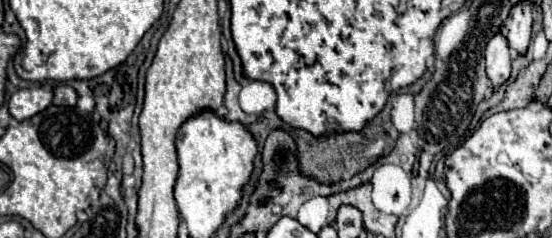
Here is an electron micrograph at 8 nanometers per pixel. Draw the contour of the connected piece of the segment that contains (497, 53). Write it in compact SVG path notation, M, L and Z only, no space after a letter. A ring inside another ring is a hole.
M501 31L489 39L485 59L487 59L487 75L493 87L503 85L511 75L511 49Z

